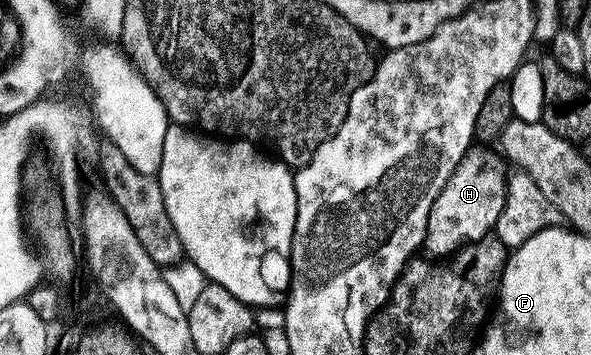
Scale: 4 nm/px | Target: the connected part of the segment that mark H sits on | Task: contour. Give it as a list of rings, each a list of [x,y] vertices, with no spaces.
[[[470,148],[465,152],[450,180],[446,180],[442,192],[438,192],[438,200],[434,200],[430,208],[423,249],[429,250],[436,257],[433,259],[447,259],[461,248],[479,243],[476,242],[479,238],[484,238],[487,234],[489,237],[502,210],[506,185],[505,159],[495,149],[476,149]]]

